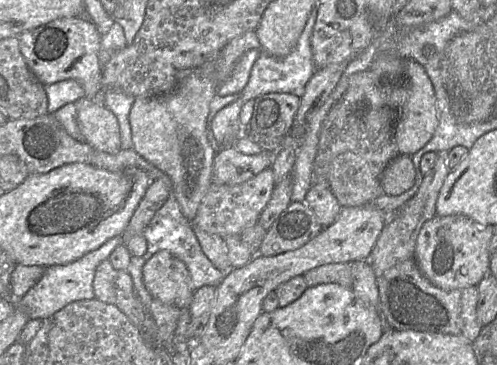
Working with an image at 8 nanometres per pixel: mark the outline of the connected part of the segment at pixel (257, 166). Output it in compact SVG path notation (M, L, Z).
M234 146L220 148L212 171L212 184L237 185L246 182L270 168L276 152L262 150L259 154L245 155Z

